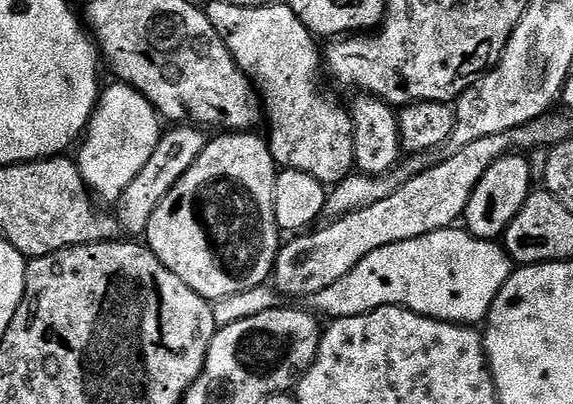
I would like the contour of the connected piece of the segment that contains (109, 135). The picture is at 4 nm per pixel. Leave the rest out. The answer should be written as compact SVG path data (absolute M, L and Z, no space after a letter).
M121 81L111 84L111 87L101 88L98 103L90 114L90 122L86 124L76 154L86 190L102 205L117 204L120 193L124 193L136 173L148 165L148 160L164 134L163 120L136 88Z

